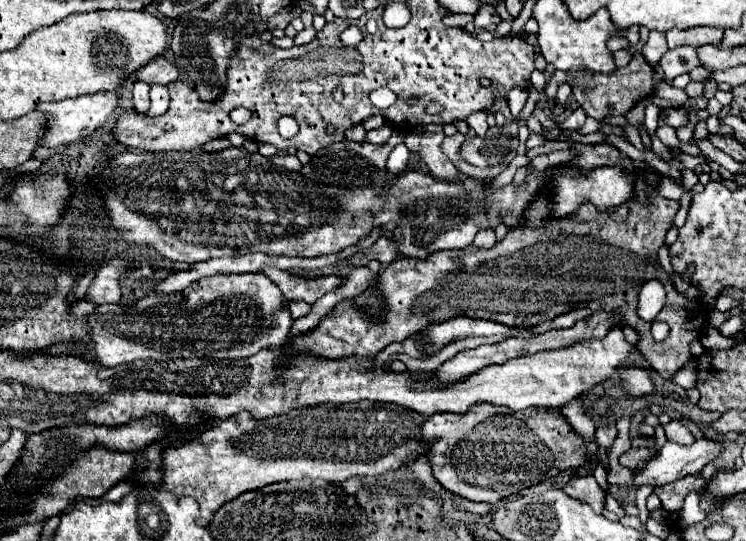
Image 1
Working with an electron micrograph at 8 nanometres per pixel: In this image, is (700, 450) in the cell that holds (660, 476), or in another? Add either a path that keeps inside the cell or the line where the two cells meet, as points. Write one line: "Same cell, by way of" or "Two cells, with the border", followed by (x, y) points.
Same cell, by way of (676, 457)

